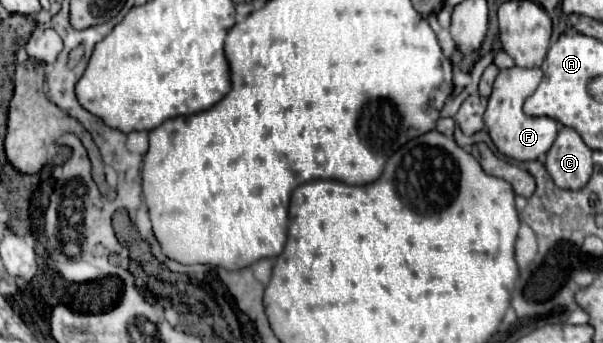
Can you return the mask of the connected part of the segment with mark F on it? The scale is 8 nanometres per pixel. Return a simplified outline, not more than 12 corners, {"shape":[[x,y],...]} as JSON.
{"shape":[[541,69],[499,71],[485,125],[505,157],[535,161],[559,125],[521,107]]}

